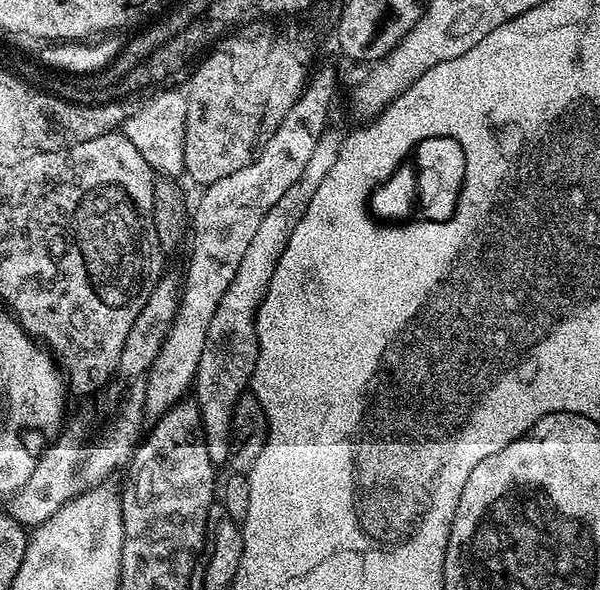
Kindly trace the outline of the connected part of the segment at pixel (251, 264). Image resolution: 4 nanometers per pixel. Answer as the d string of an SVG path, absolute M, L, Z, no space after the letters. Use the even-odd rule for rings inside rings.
M327 128L316 141L316 148L313 149L312 156L309 157L304 167L304 172L297 177L296 182L288 188L284 196L280 196L280 200L276 201L272 208L269 208L260 222L260 226L256 228L256 234L249 241L248 248L245 249L240 259L239 268L237 268L232 282L228 284L227 291L224 292L219 307L216 308L216 314L212 316L212 322L208 326L207 340L204 341L204 352L200 356L199 367L196 368L192 394L201 414L201 426L205 434L205 443L208 446L208 456L216 466L225 465L229 461L233 408L247 389L250 376L254 372L254 365L258 359L258 337L254 331L254 320L258 316L258 307L262 305L262 301L270 291L272 276L276 272L276 264L280 260L296 224L300 224L300 220L306 215L308 204L312 200L316 188L320 188L324 176L328 176L328 172L332 172L332 164L336 164L343 145L343 131L333 130L333 128Z

